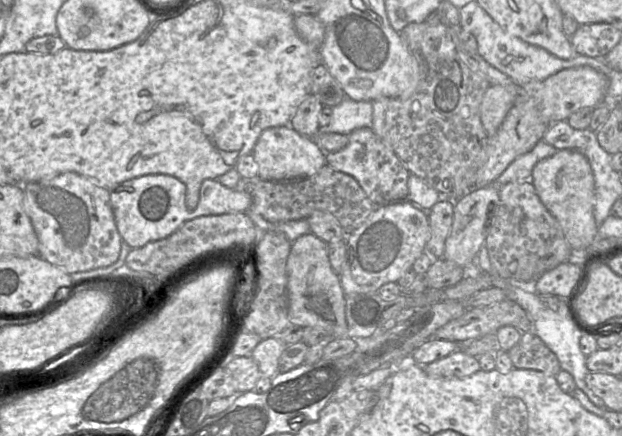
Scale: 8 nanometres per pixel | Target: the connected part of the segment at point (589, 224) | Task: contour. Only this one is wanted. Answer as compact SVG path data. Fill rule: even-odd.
M571 149L558 150L535 165L531 182L543 204L558 221L571 249L585 250L597 240L594 174L588 159L582 153Z

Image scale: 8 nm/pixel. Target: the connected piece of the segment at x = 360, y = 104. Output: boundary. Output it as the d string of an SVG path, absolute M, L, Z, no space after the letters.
M344 99L330 110L329 124L321 127L321 131L333 134L349 135L359 128L371 128L373 109L371 102Z

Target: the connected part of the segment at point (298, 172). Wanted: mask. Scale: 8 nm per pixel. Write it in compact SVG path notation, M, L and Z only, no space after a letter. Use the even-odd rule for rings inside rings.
M290 126L265 129L259 136L252 155L259 165L258 177L268 181L287 181L316 174L326 165L325 153L311 138L299 134Z

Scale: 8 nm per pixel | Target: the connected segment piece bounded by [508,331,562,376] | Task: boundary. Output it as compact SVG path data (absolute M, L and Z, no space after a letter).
M533 331L522 332L519 342L508 354L516 369L530 369L555 376L562 369L557 356Z

